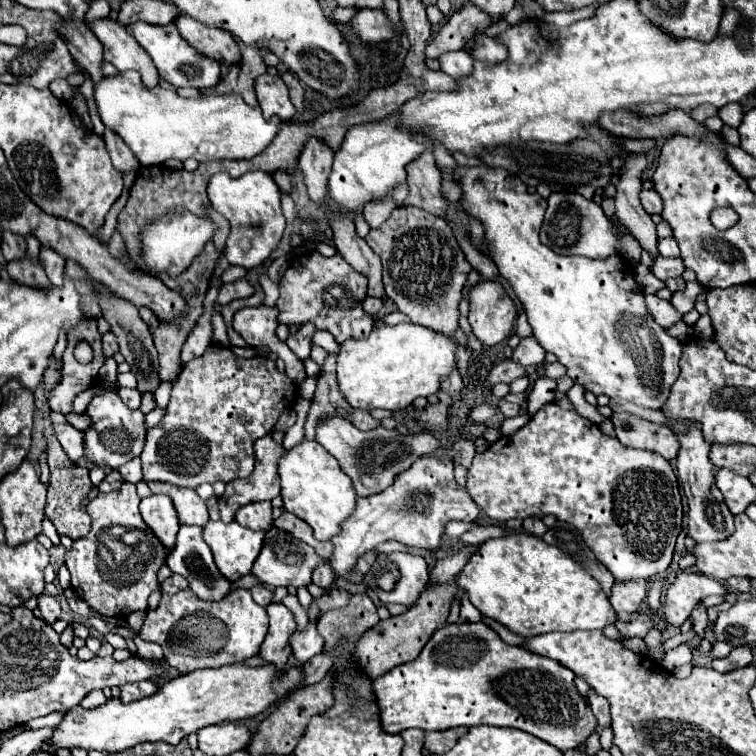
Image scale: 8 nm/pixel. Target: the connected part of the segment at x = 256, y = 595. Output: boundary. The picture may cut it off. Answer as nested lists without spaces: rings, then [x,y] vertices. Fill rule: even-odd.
[[[254,586],[250,592],[252,592],[254,602],[260,604],[262,608],[266,608],[268,604],[272,604],[272,600],[274,600],[274,594],[268,588],[264,588],[264,586]]]

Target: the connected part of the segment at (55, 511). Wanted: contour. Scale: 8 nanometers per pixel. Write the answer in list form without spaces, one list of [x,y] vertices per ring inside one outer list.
[[[50,356],[50,364],[44,372],[44,390],[46,390],[46,402],[44,402],[44,438],[46,438],[46,456],[48,456],[48,466],[50,466],[50,482],[48,482],[48,506],[46,506],[46,516],[48,520],[56,526],[56,532],[60,536],[68,536],[72,540],[80,540],[90,532],[90,516],[86,512],[86,508],[82,506],[84,498],[88,496],[92,482],[88,478],[88,468],[72,462],[66,452],[62,450],[62,446],[58,444],[54,430],[52,430],[52,420],[50,420],[50,406],[48,406],[48,398],[54,386],[58,386],[60,380],[60,362]]]

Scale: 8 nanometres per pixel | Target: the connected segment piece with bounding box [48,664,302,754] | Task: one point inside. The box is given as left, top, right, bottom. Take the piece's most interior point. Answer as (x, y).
(184, 705)

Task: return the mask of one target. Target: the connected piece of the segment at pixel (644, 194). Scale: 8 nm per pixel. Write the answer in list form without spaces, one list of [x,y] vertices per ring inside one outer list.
[[[642,190],[640,192],[640,204],[648,214],[660,214],[662,212],[662,198],[654,190]]]

